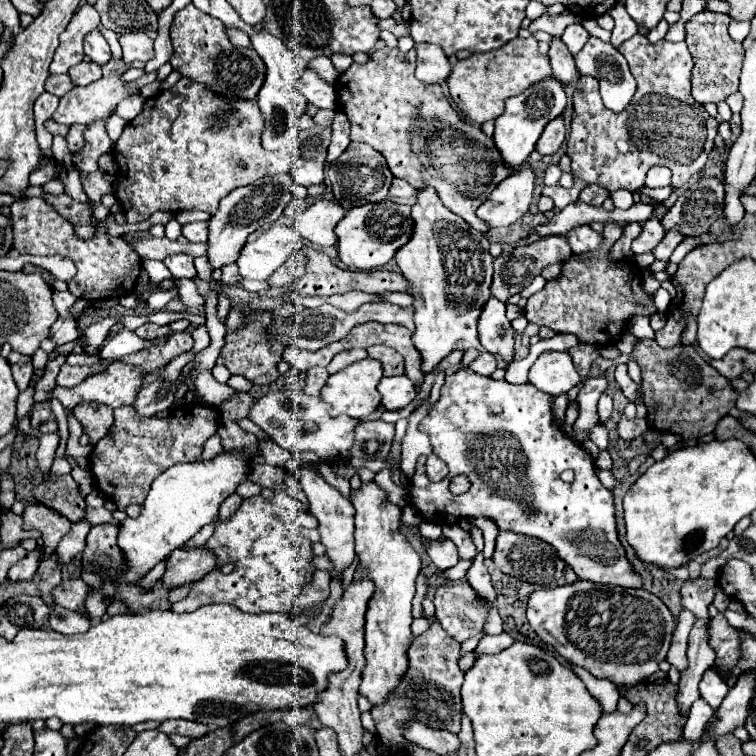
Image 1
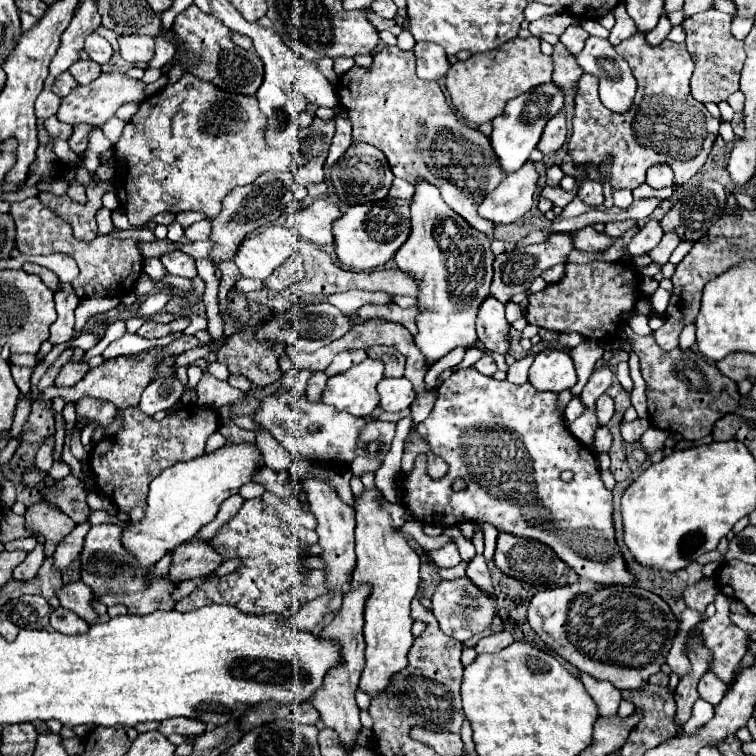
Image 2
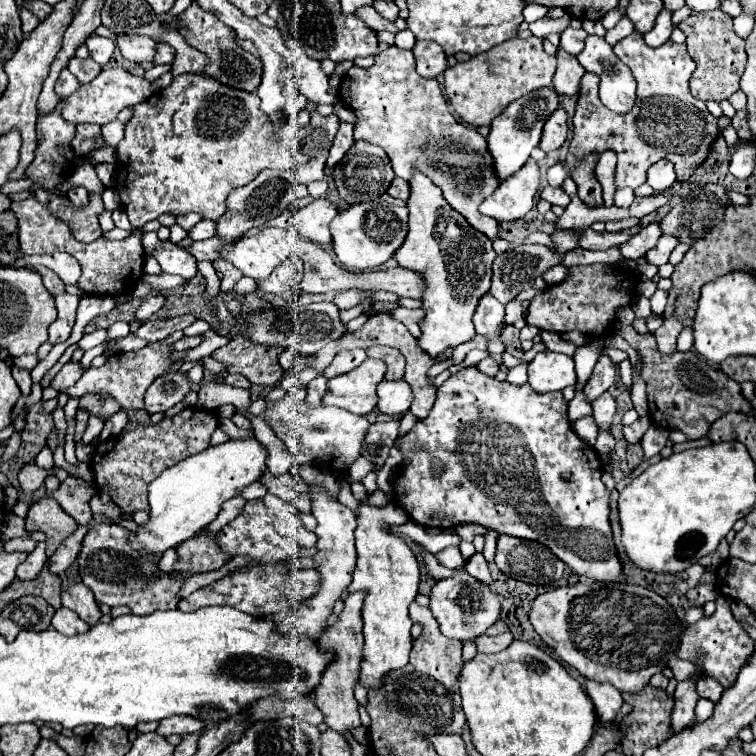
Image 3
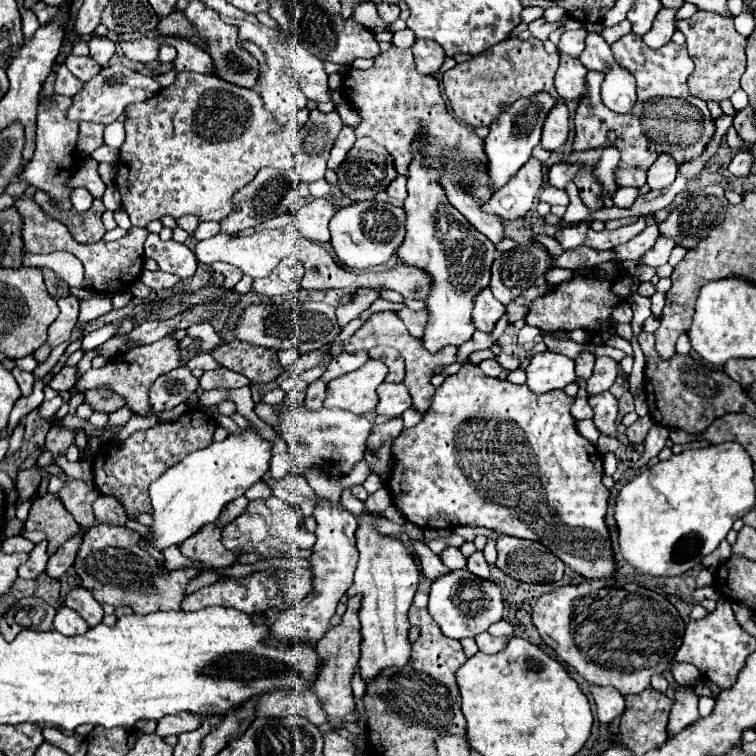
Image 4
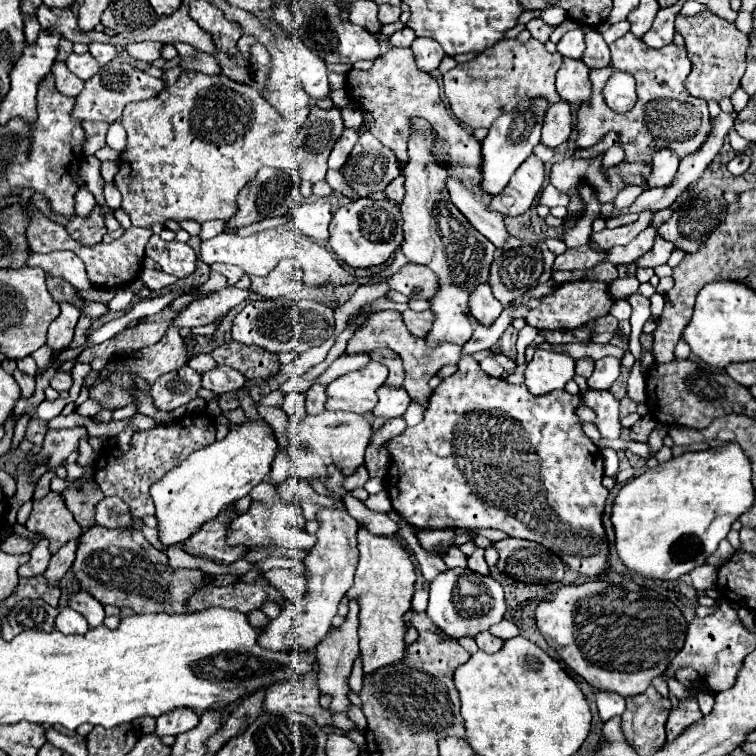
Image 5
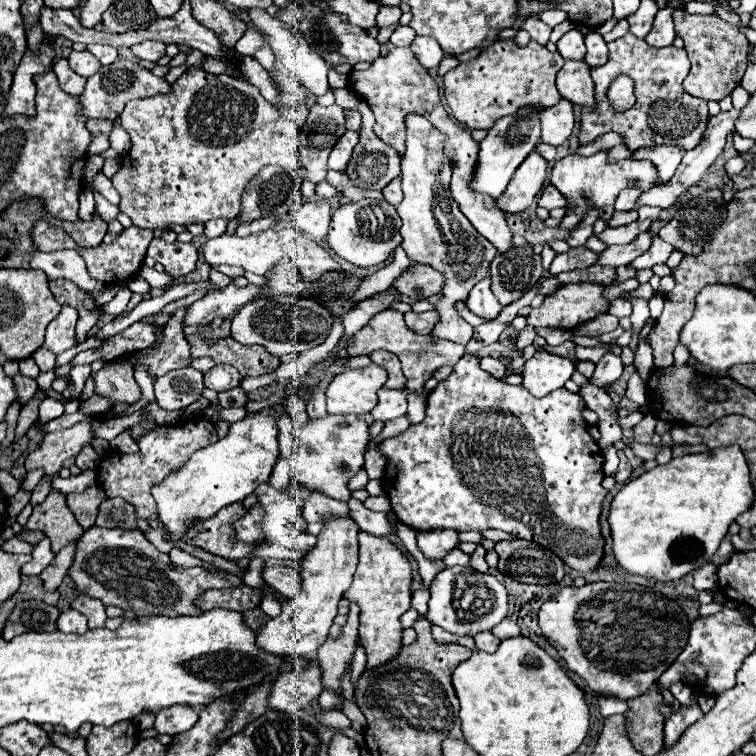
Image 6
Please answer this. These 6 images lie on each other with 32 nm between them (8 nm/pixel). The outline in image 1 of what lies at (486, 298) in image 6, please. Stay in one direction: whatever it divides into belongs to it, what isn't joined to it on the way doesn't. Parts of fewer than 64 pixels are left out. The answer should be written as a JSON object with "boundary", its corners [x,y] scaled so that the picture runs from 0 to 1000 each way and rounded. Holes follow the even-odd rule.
{"boundary":[[[653,392],[640,402],[632,421],[632,444],[635,455],[648,468],[661,468],[667,481],[672,481],[680,471],[680,437],[669,421],[667,399]]]}

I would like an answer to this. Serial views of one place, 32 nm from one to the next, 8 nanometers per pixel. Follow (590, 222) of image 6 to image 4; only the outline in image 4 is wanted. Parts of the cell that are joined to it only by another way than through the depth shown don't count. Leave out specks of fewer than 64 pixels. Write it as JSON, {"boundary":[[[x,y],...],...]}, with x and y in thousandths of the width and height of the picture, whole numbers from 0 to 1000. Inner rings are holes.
{"boundary":[[[778,291],[775,294],[767,294],[762,299],[749,299],[746,304],[741,304],[735,310],[735,317],[746,325],[746,331],[754,331],[754,328],[765,328],[775,320],[775,310],[780,304],[780,296]]]}

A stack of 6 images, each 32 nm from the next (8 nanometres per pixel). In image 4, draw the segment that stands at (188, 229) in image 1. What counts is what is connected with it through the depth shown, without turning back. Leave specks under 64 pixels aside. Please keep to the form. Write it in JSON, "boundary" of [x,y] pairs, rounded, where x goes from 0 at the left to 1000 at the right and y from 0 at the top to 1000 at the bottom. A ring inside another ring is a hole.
{"boundary":[[[265,294],[262,304],[259,304],[259,317],[272,317],[272,315],[280,315],[291,307],[291,294]]]}

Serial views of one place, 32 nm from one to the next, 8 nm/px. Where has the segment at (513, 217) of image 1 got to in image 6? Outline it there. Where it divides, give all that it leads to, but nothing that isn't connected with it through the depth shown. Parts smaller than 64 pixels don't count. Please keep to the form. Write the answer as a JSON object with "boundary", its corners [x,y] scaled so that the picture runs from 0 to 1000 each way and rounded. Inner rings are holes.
{"boundary":[[[709,198],[701,201],[701,206],[688,217],[688,222],[680,228],[667,259],[656,267],[661,278],[667,280],[693,280],[701,275],[706,262],[717,254],[720,241],[725,230],[725,212],[717,209]]]}

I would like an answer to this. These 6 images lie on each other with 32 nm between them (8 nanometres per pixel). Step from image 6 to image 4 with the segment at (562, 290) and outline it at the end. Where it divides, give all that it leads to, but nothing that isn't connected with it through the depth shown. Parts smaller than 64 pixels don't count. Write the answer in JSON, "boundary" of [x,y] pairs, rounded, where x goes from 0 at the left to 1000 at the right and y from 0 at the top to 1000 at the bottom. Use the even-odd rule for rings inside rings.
{"boundary":[[[772,357],[775,365],[762,365],[757,373],[746,373],[741,378],[733,378],[722,392],[714,392],[706,397],[706,405],[696,415],[696,429],[714,434],[717,439],[754,439],[762,434],[772,434],[780,439],[788,439],[791,431],[807,418],[810,407],[820,399],[817,392],[810,389],[807,378],[810,370],[794,370],[780,368],[780,357]]]}

